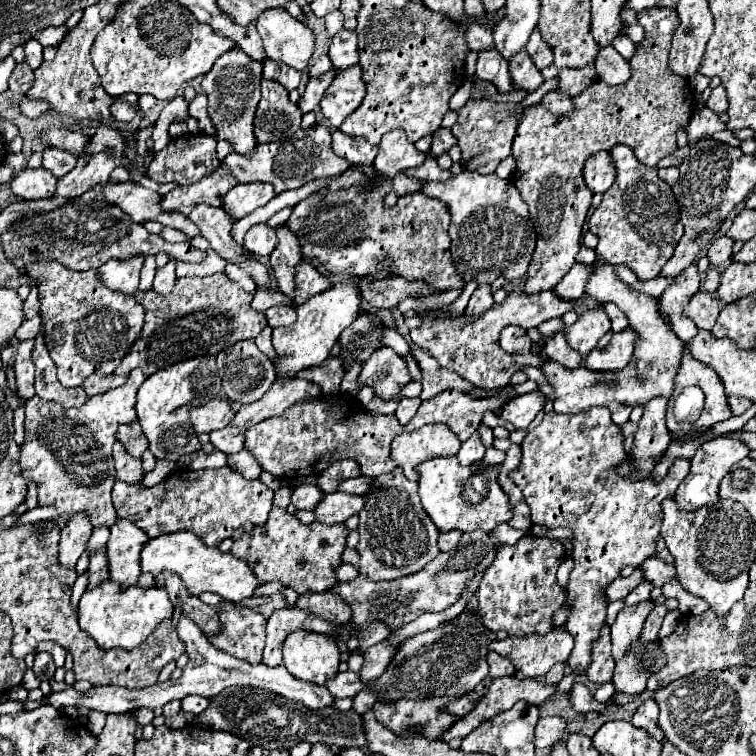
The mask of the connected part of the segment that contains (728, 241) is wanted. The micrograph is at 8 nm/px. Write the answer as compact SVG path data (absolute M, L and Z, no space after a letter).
M728 236L716 238L716 240L712 242L712 246L708 248L708 252L706 252L710 264L712 264L712 266L720 266L720 264L728 262L730 256L732 256L732 244L734 244L734 242L732 242L732 238L728 238Z

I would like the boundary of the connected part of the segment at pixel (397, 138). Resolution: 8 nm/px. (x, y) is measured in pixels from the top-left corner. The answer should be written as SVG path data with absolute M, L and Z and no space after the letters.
M392 130L382 136L382 142L378 144L378 156L374 158L374 168L380 174L394 176L394 172L406 170L406 168L418 168L424 164L426 154L416 150L412 142L406 140L404 132Z

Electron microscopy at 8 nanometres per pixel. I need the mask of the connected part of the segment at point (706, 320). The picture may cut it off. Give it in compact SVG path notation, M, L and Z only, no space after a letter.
M696 292L688 304L684 306L682 314L690 320L694 320L694 324L702 330L712 330L714 322L716 322L716 316L720 312L720 304L718 304L718 298L708 294L708 292Z

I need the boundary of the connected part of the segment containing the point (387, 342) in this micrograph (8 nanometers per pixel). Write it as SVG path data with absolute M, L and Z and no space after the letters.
M384 328L384 346L390 346L394 352L398 352L402 358L412 356L410 344L404 340L404 336L392 328Z

